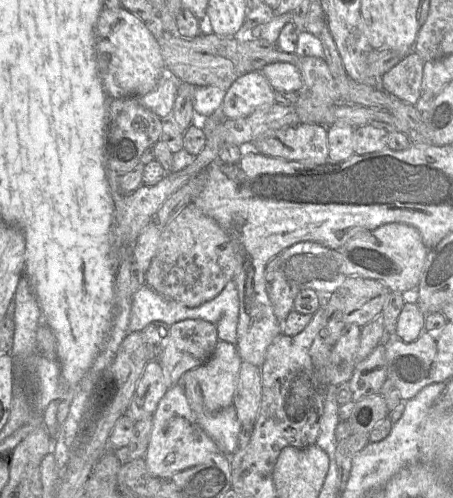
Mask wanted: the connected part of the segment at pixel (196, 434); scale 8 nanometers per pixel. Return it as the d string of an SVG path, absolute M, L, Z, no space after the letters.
M181 384L169 387L160 399L152 419L153 428L144 458L149 472L156 477L171 477L203 463L210 454L220 452L214 440L197 422Z

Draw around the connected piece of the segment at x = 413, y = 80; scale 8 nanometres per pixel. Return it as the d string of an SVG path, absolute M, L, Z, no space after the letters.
M414 51L380 78L380 87L389 95L415 105L422 94L424 61Z

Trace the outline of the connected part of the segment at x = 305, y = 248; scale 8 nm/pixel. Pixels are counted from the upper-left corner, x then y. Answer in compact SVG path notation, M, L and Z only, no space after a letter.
M313 241L298 242L279 254L275 277L268 283L269 299L279 322L283 323L294 310L295 297L301 290L312 289L316 292L328 293L337 291L347 277L343 272L343 263L344 258L339 250Z

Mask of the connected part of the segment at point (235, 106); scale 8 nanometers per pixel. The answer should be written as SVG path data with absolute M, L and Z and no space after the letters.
M250 71L233 81L223 99L221 112L226 119L238 119L274 103L274 89L266 77L261 71Z

